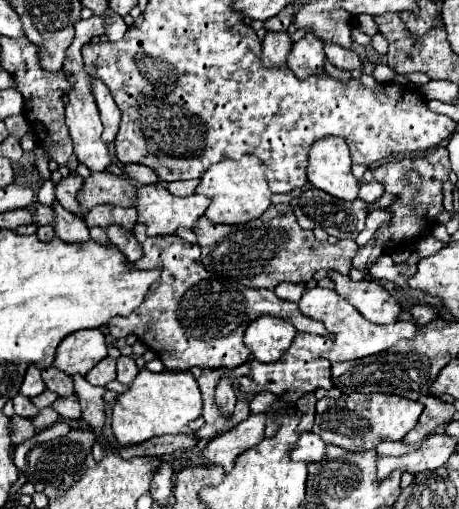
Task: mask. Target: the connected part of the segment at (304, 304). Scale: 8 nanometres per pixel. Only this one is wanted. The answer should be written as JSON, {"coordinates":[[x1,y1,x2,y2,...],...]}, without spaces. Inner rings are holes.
{"coordinates":[[313,287,313,289,305,291,299,301,299,309,301,309,301,313,305,313,311,319,323,321,323,325,335,335,333,349,323,353,331,363,363,359,363,357,369,357,369,355,375,355,375,353,381,353,381,351,393,347,401,339,413,339,417,335,417,325,411,321,397,321,397,323,389,323,389,325,377,325,377,323,367,321,353,305,349,305,333,289]]}

